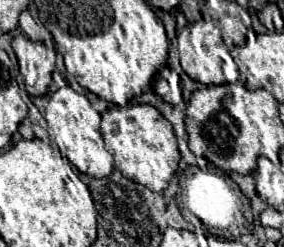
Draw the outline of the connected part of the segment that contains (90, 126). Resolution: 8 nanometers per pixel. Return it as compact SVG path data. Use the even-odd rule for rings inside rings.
M62 87L56 93L52 93L46 111L44 111L44 119L48 123L48 133L50 138L58 143L60 153L84 175L90 177L108 177L108 173L112 173L112 155L104 149L104 141L102 141L102 133L100 133L100 113L92 109L90 101L76 93L72 87Z

